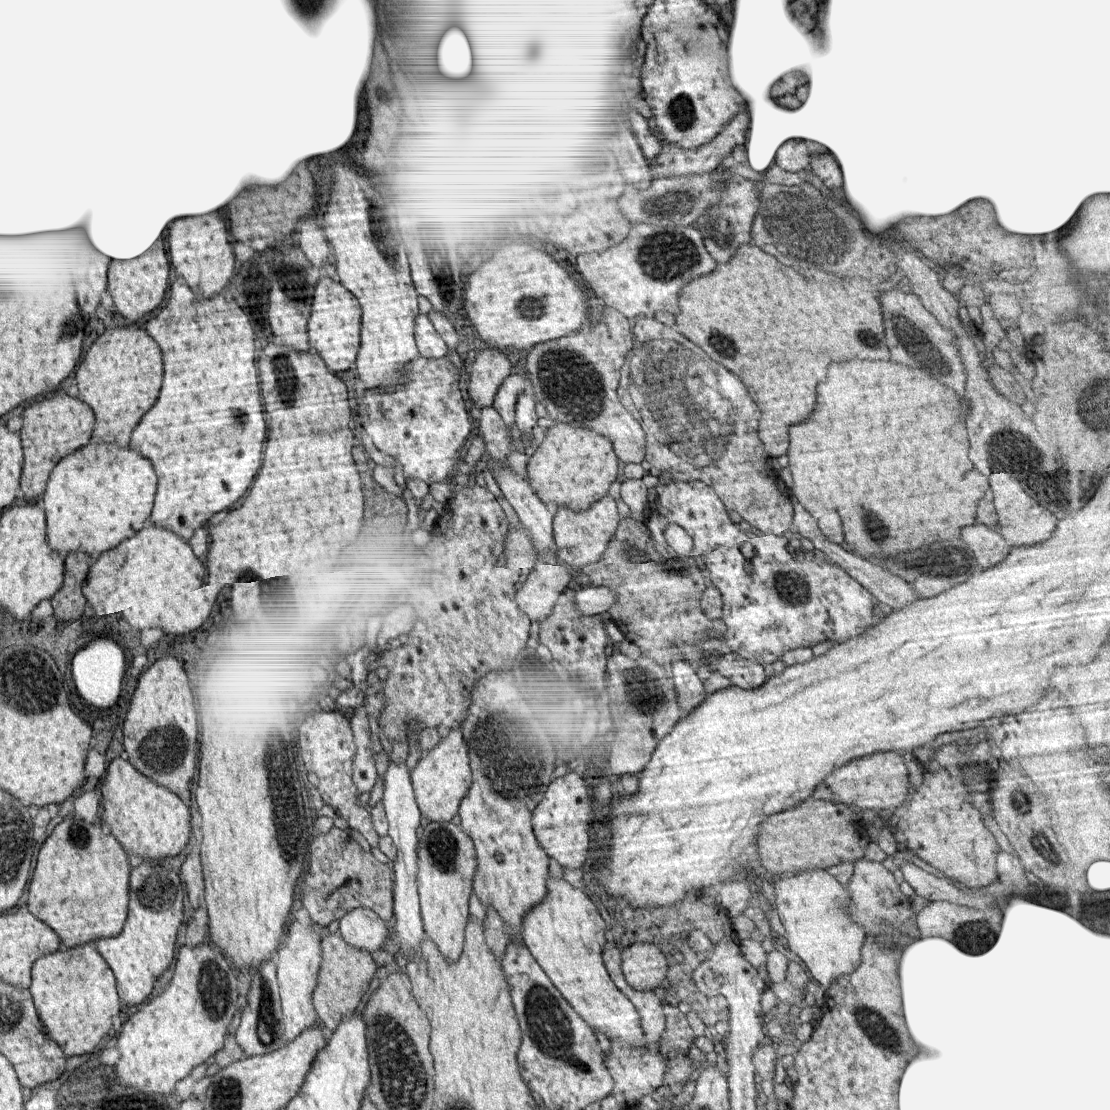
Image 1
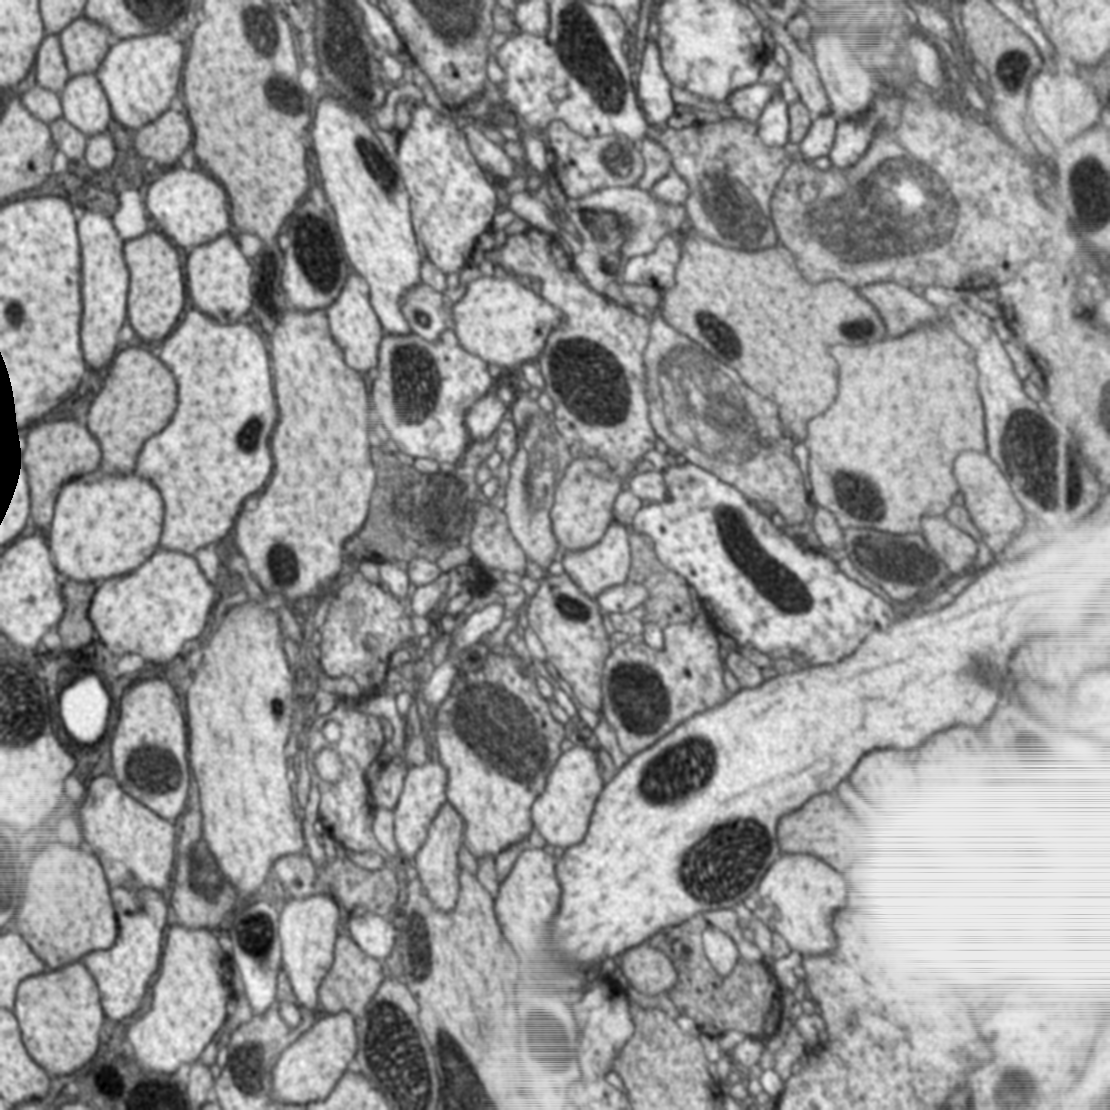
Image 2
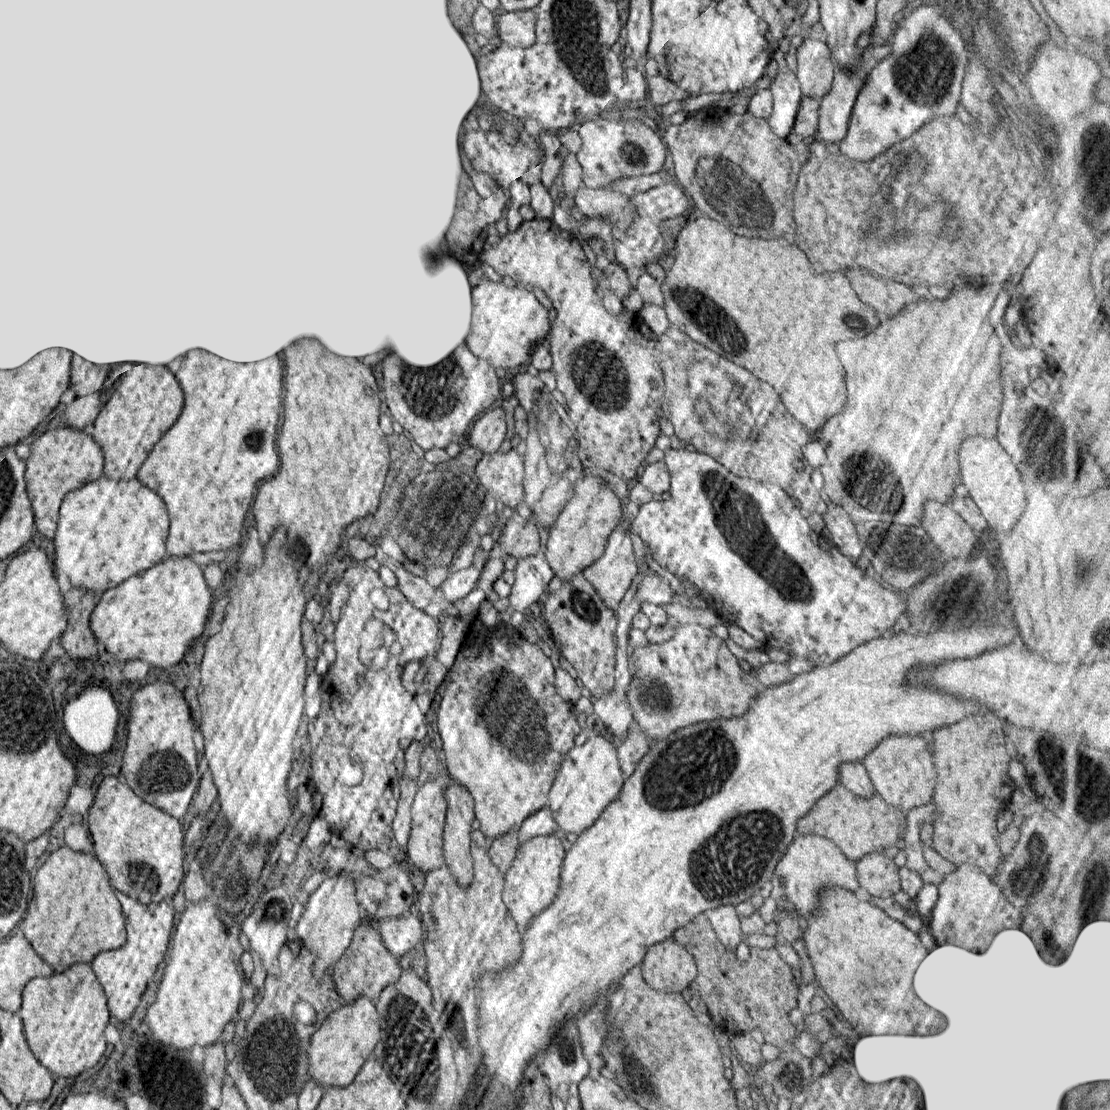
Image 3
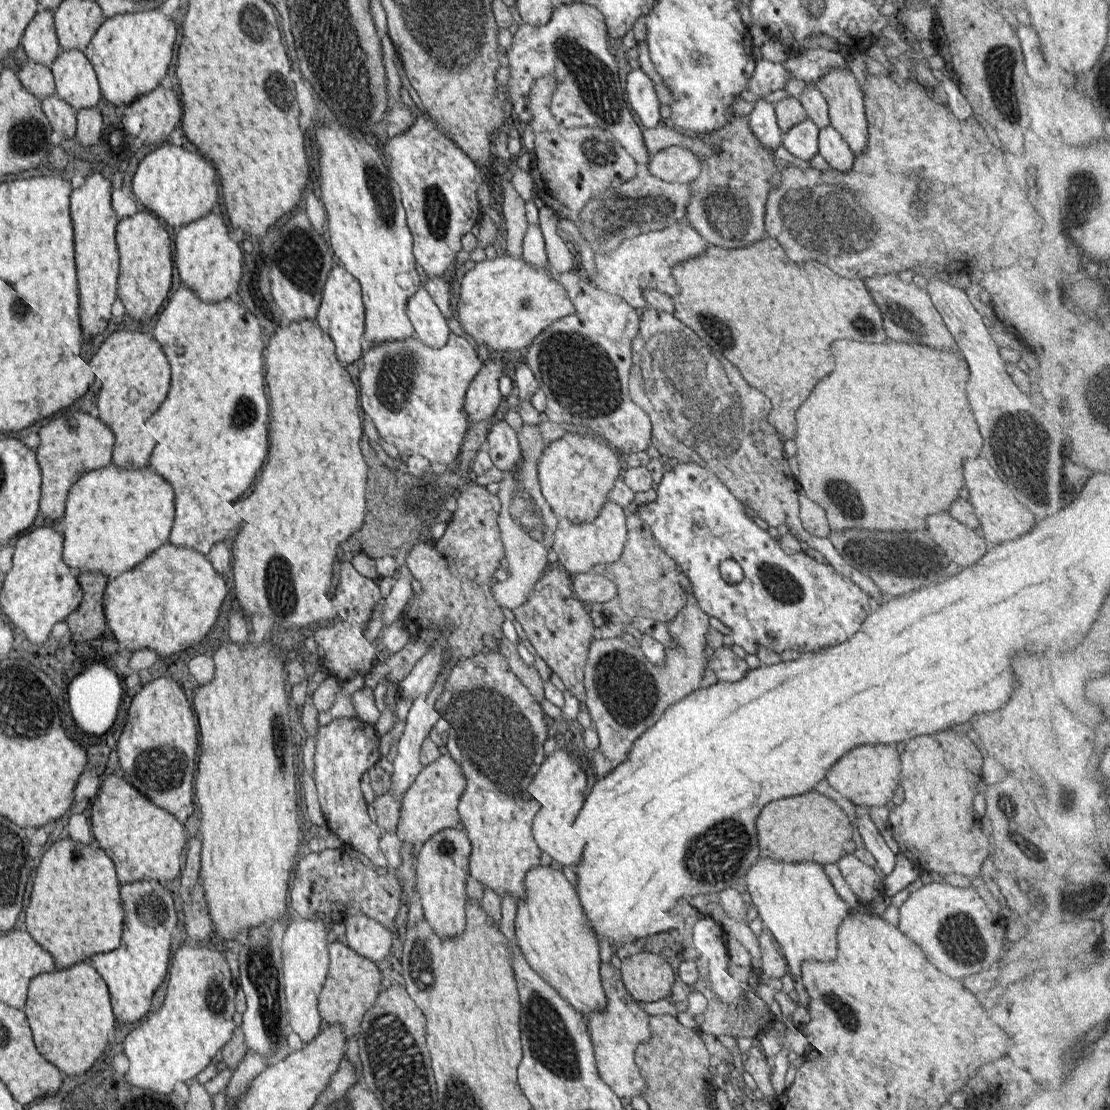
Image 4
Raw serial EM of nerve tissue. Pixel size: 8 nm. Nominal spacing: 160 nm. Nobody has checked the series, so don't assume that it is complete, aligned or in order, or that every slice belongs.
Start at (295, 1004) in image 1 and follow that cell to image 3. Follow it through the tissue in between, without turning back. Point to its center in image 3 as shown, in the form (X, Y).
(333, 913)

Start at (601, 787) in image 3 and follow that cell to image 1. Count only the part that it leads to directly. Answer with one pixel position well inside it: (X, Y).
(562, 822)

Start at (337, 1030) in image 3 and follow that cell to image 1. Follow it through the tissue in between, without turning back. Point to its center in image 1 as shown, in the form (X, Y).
(244, 1094)

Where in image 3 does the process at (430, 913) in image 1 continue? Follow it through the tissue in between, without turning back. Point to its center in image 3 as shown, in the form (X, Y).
(457, 833)

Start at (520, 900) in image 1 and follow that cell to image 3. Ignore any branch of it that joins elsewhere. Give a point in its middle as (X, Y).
(505, 731)

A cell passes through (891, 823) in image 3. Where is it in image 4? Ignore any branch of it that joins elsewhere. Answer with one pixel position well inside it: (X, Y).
(808, 828)

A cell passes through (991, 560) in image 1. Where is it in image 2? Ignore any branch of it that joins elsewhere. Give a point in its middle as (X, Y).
(958, 551)

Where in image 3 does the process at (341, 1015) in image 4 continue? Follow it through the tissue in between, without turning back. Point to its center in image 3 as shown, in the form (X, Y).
(367, 969)

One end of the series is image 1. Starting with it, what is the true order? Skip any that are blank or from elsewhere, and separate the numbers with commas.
1, 4, 2, 3

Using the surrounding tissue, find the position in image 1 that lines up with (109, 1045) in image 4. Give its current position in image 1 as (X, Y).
(114, 1035)

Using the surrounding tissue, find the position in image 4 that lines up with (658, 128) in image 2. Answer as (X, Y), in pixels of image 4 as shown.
(650, 120)

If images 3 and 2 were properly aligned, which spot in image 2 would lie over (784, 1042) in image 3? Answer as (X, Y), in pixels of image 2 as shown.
(775, 1047)

